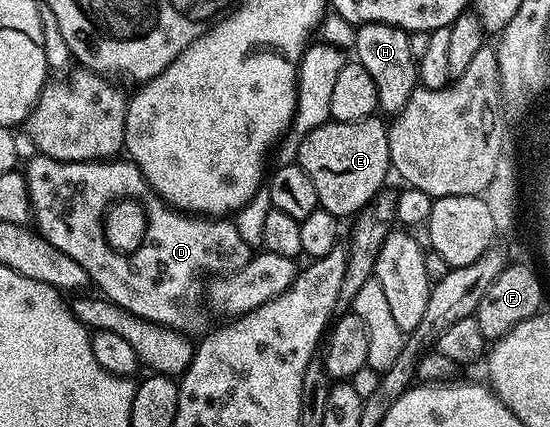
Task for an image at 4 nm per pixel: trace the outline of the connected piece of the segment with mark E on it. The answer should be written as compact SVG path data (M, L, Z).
M378 117L355 123L328 121L312 129L312 133L301 136L296 147L296 162L308 177L312 177L321 210L339 217L354 217L378 198L385 188L382 186L386 183L386 174L389 176L392 171L389 136L387 124L382 124Z

